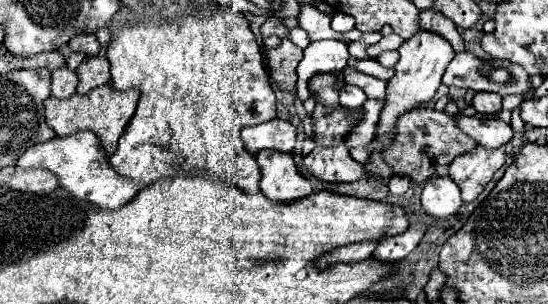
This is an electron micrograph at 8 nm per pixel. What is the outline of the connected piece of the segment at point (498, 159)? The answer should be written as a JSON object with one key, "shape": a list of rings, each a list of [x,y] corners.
{"shape":[[[476,146],[468,154],[462,154],[462,158],[456,158],[450,164],[450,178],[460,186],[462,200],[472,202],[496,174],[496,170],[504,166],[504,162],[506,152],[502,146],[494,150]]]}

